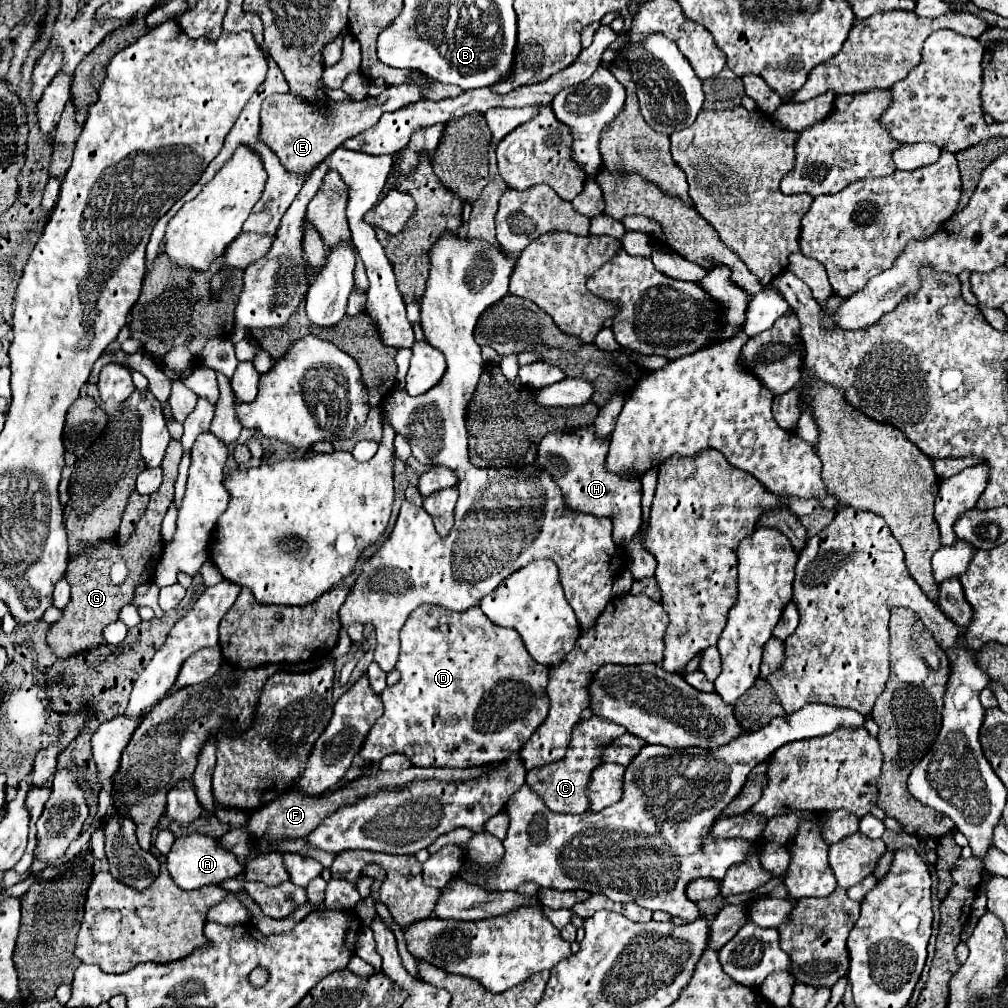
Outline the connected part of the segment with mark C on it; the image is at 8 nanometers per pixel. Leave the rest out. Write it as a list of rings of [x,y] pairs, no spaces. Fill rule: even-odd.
[[[588,715],[580,723],[574,725],[572,729],[572,741],[568,745],[566,757],[542,767],[534,767],[532,771],[526,773],[526,783],[530,785],[532,791],[536,791],[548,809],[556,813],[572,813],[580,815],[588,811],[588,795],[586,795],[586,785],[588,777],[592,775],[592,769],[602,763],[602,749],[604,745],[610,745],[614,739],[622,737],[626,729],[622,725],[612,725],[612,721],[604,721],[602,717]]]

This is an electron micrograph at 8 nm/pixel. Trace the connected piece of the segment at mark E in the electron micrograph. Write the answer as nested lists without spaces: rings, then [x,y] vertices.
[[[412,73],[404,85],[388,87],[378,97],[368,97],[360,103],[344,101],[330,105],[310,105],[302,99],[296,99],[292,93],[286,95],[270,95],[262,105],[262,135],[260,139],[272,147],[272,151],[280,157],[282,165],[294,173],[312,171],[324,157],[328,157],[336,147],[340,147],[346,139],[356,137],[364,129],[370,129],[378,123],[380,115],[386,111],[396,111],[408,103],[416,103],[422,99],[422,91],[430,85],[430,79],[424,73]]]

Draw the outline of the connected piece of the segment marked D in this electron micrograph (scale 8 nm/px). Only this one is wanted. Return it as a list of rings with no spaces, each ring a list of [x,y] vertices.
[[[420,605],[416,611],[410,613],[408,621],[404,623],[404,627],[400,631],[400,659],[398,659],[396,669],[400,671],[402,677],[394,687],[384,689],[382,695],[380,695],[380,699],[384,703],[384,715],[370,729],[370,733],[368,733],[366,741],[364,741],[364,747],[360,749],[362,759],[378,761],[378,759],[382,759],[382,757],[386,757],[390,753],[400,753],[400,755],[406,755],[412,761],[414,767],[448,767],[448,769],[458,767],[458,769],[466,769],[466,767],[492,765],[492,763],[504,761],[510,753],[520,753],[524,743],[532,737],[532,733],[548,717],[548,709],[550,709],[550,701],[548,701],[548,693],[546,693],[548,667],[536,663],[530,657],[530,653],[522,645],[520,635],[514,629],[494,625],[488,617],[484,617],[480,607],[472,607],[472,609],[466,609],[466,611],[448,611],[448,609],[438,607],[438,605]]]

